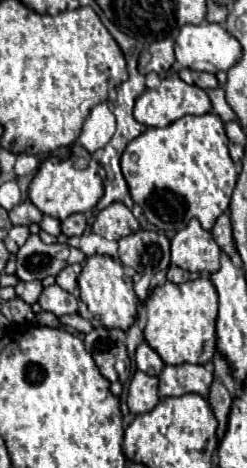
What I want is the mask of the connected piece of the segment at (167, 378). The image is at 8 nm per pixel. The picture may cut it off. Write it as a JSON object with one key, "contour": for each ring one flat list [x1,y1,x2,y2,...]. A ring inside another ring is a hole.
{"contour":[[166,365,160,379,160,395,164,397,180,397,186,393,196,393,200,397,208,397,208,389,212,383,212,371,204,365]]}

